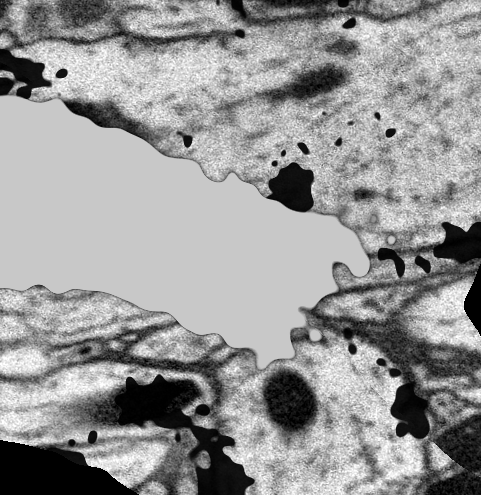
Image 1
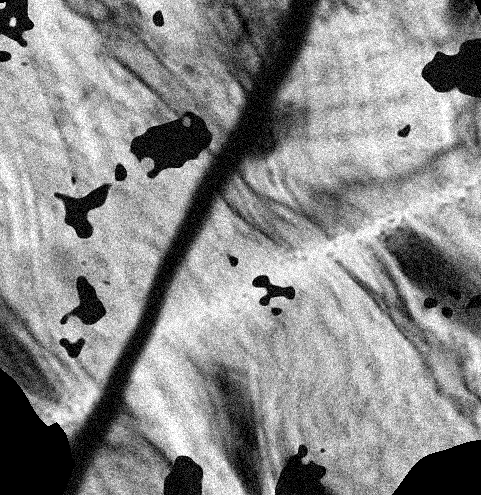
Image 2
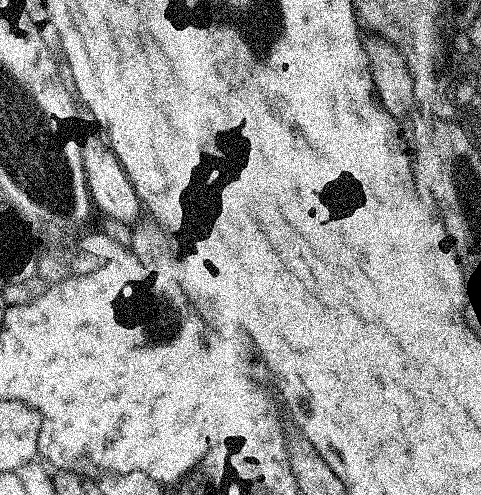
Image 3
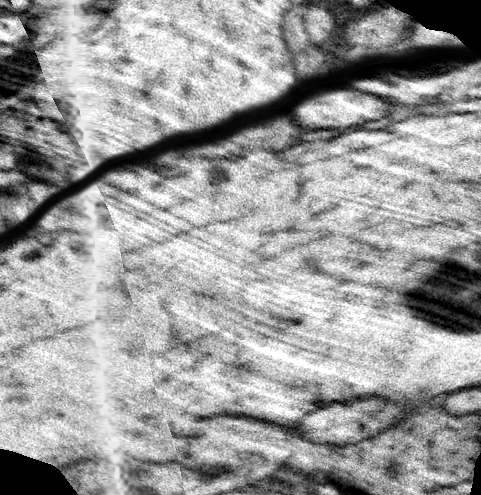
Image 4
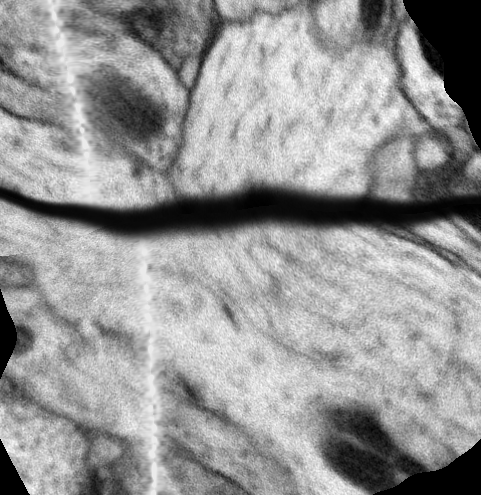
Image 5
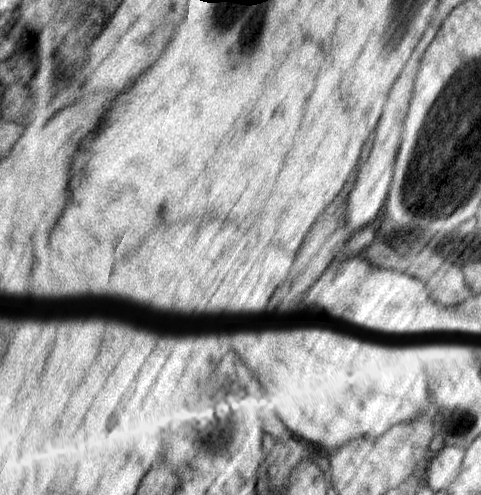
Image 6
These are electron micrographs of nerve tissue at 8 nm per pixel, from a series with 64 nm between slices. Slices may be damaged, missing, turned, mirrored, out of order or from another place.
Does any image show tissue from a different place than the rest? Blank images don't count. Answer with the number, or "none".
none

